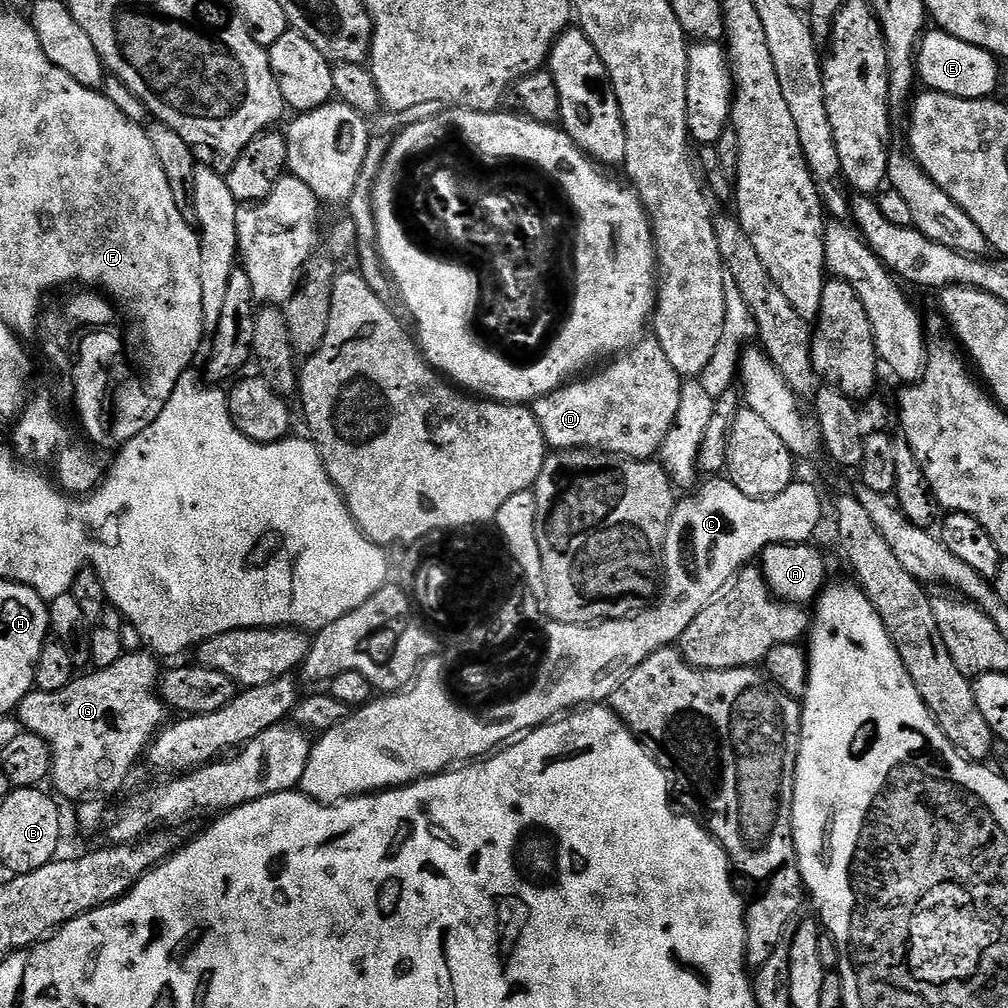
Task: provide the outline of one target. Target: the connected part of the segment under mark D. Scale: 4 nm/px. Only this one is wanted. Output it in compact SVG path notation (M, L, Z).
M655 338L641 340L604 367L593 371L587 378L577 378L563 384L558 390L534 401L531 410L542 430L545 445L552 450L587 448L613 456L626 456L630 460L655 457L678 418L679 403L682 400L682 377L676 373L674 366L670 366L666 350L662 350Z

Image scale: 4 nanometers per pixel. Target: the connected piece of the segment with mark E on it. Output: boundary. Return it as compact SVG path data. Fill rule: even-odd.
M934 28L921 37L917 48L917 77L929 91L950 94L958 98L986 100L993 95L996 87L1001 87L1001 61L991 52L982 50L970 42L962 42L962 38L954 38L950 33Z

